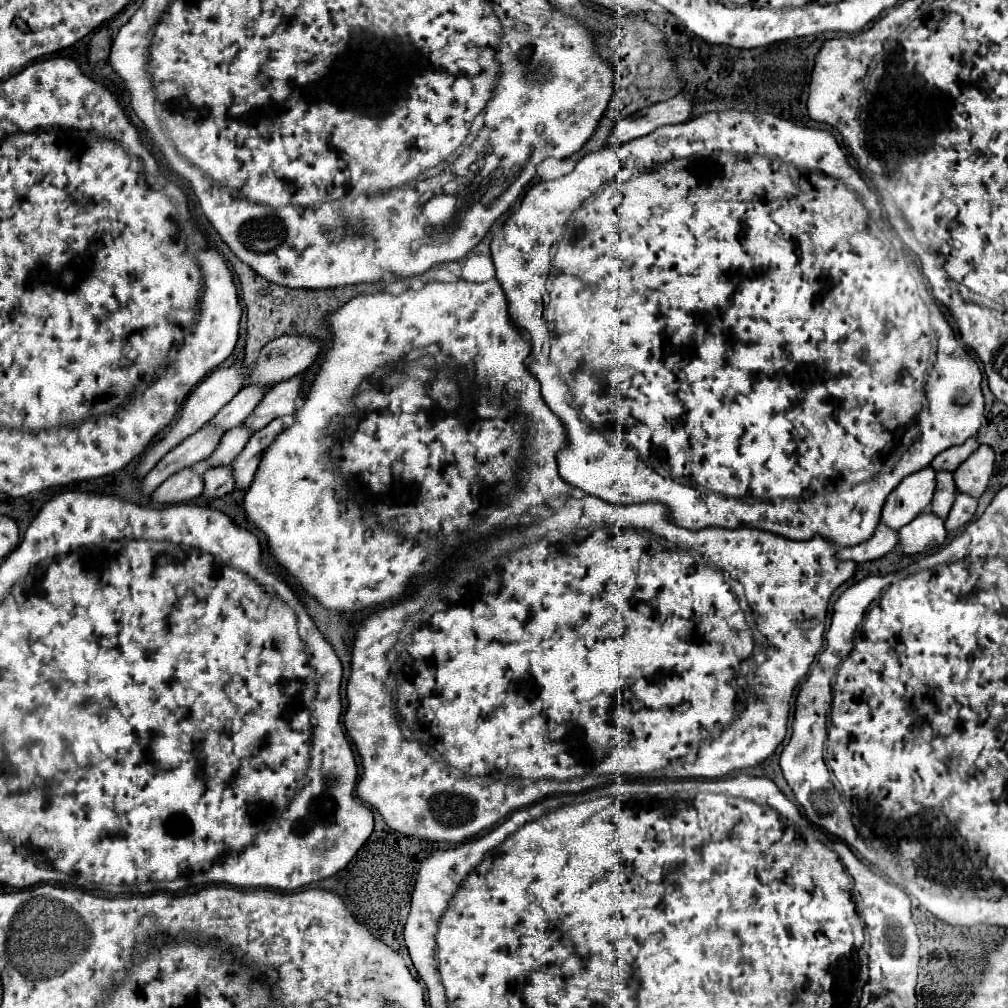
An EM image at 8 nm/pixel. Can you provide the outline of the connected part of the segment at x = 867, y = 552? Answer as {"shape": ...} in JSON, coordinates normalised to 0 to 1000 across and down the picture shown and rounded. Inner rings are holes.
{"shape":[[[873,521],[873,523],[869,523],[867,531],[861,537],[841,543],[841,545],[831,545],[829,555],[847,557],[847,559],[867,557],[867,555],[873,555],[879,549],[883,549],[887,543],[889,543],[889,527]]]}

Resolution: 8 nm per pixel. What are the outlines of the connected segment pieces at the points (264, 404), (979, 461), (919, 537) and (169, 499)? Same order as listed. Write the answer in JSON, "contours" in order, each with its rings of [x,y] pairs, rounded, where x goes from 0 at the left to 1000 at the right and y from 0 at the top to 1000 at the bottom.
{"contours":[[[[294,372],[288,378],[280,378],[276,382],[270,382],[266,386],[266,390],[260,394],[260,398],[254,402],[254,406],[246,412],[246,416],[242,418],[242,424],[246,428],[254,430],[274,414],[292,412],[292,408],[294,408],[292,396],[298,390],[298,378],[300,378],[300,374]]],[[[972,441],[952,465],[946,467],[946,479],[950,489],[960,489],[972,493],[980,481],[980,475],[986,465],[986,447],[980,441]]],[[[915,509],[895,525],[891,525],[891,539],[895,551],[911,551],[933,543],[938,537],[937,517],[925,509]]],[[[181,465],[173,469],[167,477],[163,477],[149,495],[159,501],[171,501],[171,499],[187,499],[194,495],[202,485],[200,475],[190,465]]]]}

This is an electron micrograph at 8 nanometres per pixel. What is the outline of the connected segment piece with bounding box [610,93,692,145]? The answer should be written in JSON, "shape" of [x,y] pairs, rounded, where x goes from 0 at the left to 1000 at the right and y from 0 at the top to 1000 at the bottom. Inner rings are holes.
{"shape":[[[677,92],[663,100],[655,100],[645,106],[639,106],[639,108],[631,110],[629,114],[613,120],[613,124],[607,130],[605,144],[609,144],[609,142],[619,144],[627,138],[645,134],[653,126],[679,122],[685,118],[685,110],[687,110],[687,100]]]}

